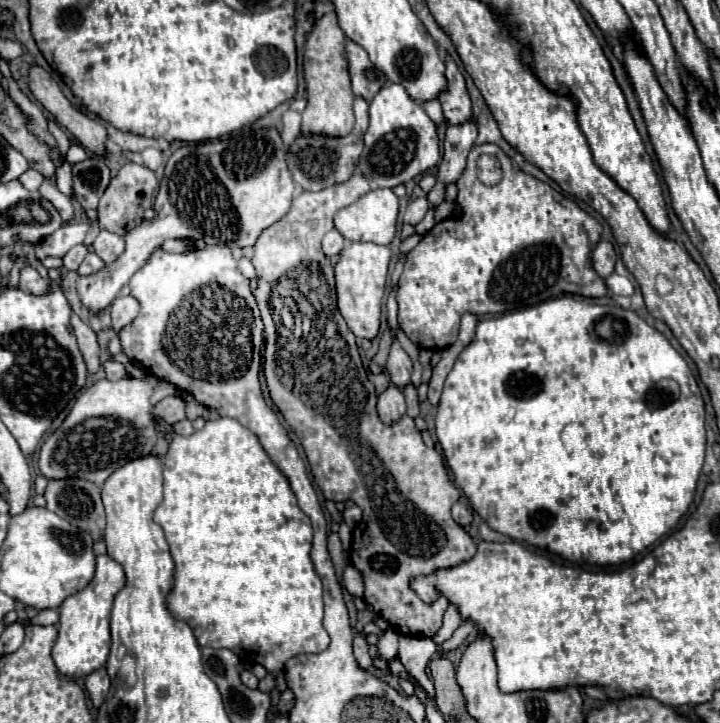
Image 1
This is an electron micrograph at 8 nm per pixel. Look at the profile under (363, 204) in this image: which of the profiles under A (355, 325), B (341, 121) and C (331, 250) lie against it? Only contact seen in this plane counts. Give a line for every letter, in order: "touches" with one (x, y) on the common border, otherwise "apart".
A: touches (370, 241)
B: apart
C: touches (341, 234)

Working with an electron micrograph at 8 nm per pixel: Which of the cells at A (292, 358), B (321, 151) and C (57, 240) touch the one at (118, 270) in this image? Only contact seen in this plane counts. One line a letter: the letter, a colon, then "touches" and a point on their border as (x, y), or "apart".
A: touches (275, 222)
B: touches (288, 168)
C: apart

